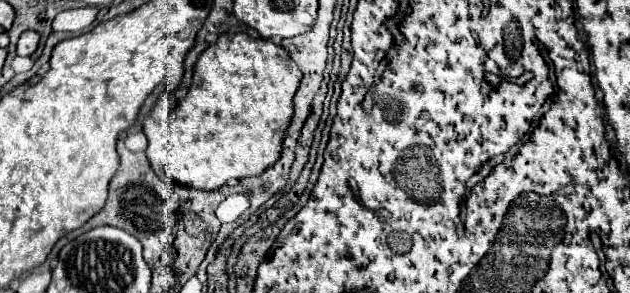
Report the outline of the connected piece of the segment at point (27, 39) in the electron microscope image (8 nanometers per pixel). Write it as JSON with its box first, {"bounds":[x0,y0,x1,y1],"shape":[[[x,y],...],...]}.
{"bounds":[16,31,38,55],"shape":[[[26,31],[26,33],[22,33],[20,35],[20,39],[18,39],[18,49],[16,49],[16,53],[18,55],[32,55],[34,51],[36,51],[36,47],[38,47],[38,33],[34,33],[34,31]]]}

